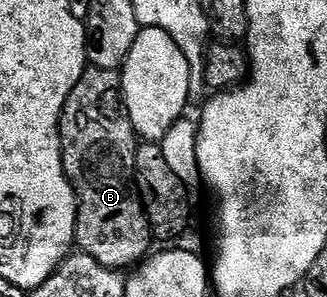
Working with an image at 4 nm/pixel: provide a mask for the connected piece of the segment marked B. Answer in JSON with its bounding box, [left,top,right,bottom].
[59,66,153,268]

